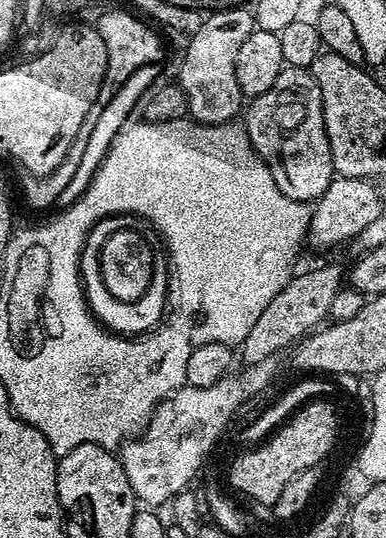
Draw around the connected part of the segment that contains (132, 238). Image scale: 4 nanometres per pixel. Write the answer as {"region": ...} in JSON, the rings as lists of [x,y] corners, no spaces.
{"region":[[[126,214],[106,216],[100,220],[87,236],[87,244],[83,247],[81,275],[87,306],[104,328],[120,334],[142,334],[152,331],[164,319],[167,288],[169,292],[169,262],[159,233],[146,220]]]}

